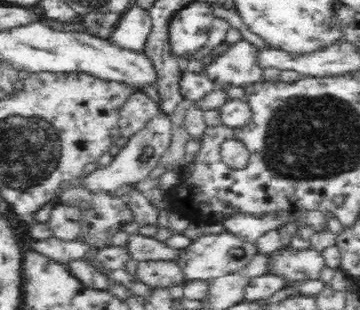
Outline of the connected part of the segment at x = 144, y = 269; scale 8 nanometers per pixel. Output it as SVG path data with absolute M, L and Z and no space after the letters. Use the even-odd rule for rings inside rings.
M144 259L137 263L137 277L148 287L180 286L186 281L186 273L178 259Z

